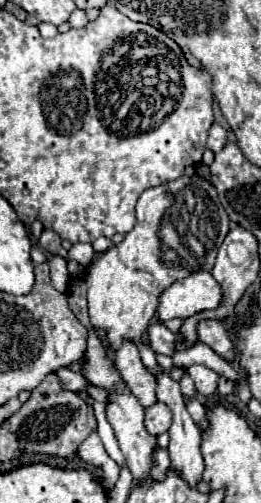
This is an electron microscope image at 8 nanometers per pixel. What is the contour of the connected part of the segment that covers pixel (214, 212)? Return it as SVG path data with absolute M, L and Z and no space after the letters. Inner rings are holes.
M183 175L175 181L169 181L169 183L163 183L159 187L151 187L151 189L143 191L139 201L137 201L135 229L129 231L119 245L109 247L99 259L95 259L87 267L88 314L91 317L93 327L103 329L107 333L105 335L107 345L113 351L117 351L121 347L121 343L125 339L129 339L137 345L143 365L147 369L151 369L151 373L163 373L165 369L159 367L153 349L141 341L141 335L145 333L145 329L149 327L149 323L157 311L159 295L173 281L185 279L189 273L211 271L215 257L217 257L217 249L221 247L227 231L229 231L229 217L217 199L215 187L197 175L193 175L193 177Z

